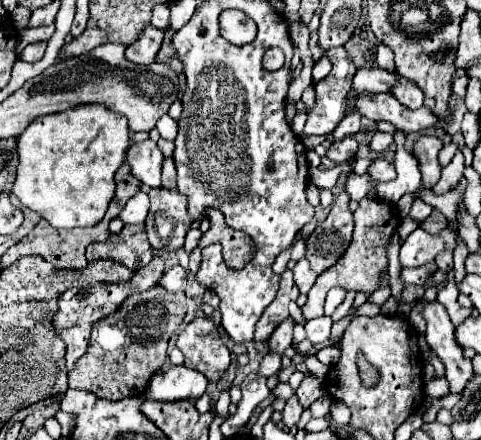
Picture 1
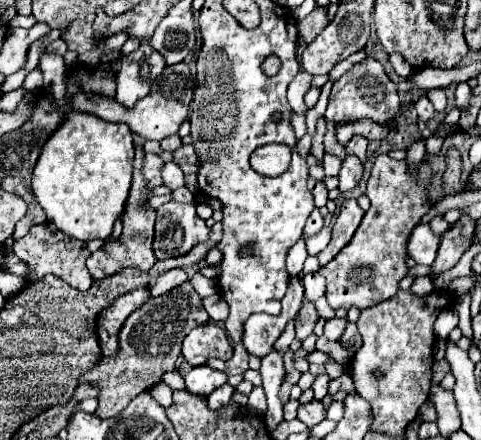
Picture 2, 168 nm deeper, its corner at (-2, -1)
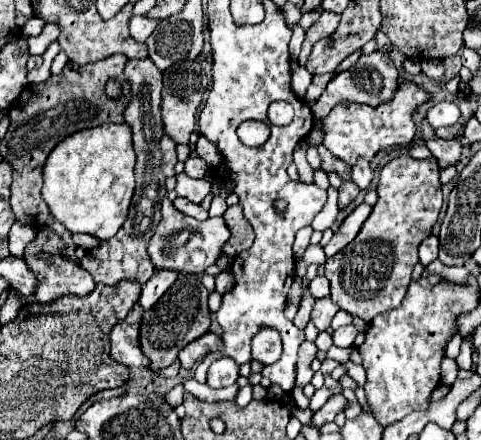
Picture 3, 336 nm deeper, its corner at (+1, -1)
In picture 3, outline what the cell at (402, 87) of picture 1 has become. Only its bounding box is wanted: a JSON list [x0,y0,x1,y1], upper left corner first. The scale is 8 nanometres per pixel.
[419,118,463,166]

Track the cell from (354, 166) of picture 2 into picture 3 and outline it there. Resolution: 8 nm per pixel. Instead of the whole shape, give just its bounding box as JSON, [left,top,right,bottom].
[339,180,359,208]

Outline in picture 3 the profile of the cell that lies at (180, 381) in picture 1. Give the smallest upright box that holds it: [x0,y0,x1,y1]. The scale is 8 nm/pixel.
[207,360,239,388]

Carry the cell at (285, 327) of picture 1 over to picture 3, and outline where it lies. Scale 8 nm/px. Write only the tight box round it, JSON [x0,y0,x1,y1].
[311,298,339,330]

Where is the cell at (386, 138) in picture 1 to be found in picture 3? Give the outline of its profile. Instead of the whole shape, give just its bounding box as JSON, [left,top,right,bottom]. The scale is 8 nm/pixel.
[325,158,441,322]

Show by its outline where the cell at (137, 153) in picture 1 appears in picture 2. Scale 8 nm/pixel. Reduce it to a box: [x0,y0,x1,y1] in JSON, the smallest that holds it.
[162,162,186,188]

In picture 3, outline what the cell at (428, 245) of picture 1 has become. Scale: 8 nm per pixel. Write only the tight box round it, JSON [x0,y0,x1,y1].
[419,236,437,266]

